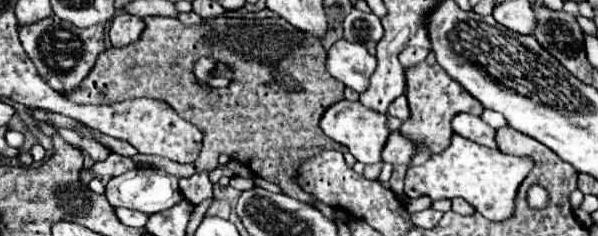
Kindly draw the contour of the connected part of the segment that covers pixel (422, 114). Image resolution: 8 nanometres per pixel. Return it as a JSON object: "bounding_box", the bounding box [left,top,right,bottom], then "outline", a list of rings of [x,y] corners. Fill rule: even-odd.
{"bounding_box":[400,63,484,153],"outline":[[[420,63],[406,71],[406,97],[408,97],[408,105],[410,105],[410,117],[402,123],[400,133],[408,141],[414,143],[418,153],[422,149],[436,153],[448,145],[448,137],[454,133],[450,127],[452,115],[462,113],[462,111],[480,115],[484,109],[478,103],[478,99],[474,99],[468,91],[464,91],[464,87],[460,87],[460,83],[456,83],[452,77],[448,77],[448,73],[438,63],[432,67],[426,63]]]}

